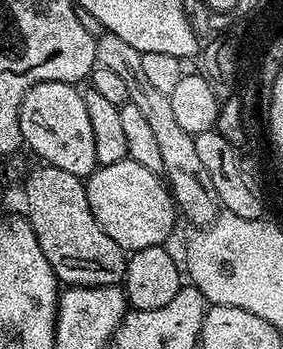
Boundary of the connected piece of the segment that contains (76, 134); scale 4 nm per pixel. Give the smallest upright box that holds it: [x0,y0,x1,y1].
[20,81,96,180]

